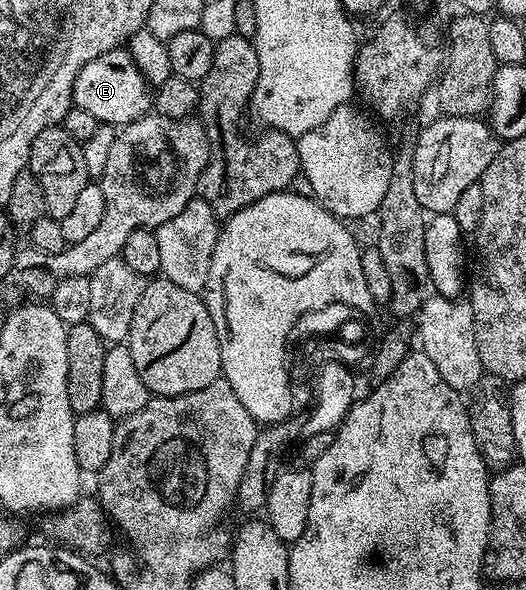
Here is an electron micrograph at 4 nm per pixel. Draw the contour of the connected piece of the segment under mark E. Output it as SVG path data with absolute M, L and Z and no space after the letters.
M127 48L111 49L86 63L74 79L72 104L82 111L90 111L97 123L104 121L113 127L128 125L149 112L154 97L148 81L144 77Z

